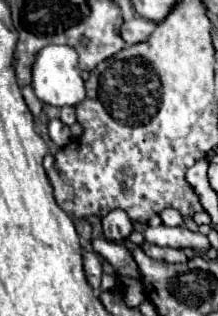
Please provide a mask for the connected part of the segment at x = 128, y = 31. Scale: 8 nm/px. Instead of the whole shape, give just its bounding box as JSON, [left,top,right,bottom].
[121,17,155,45]

